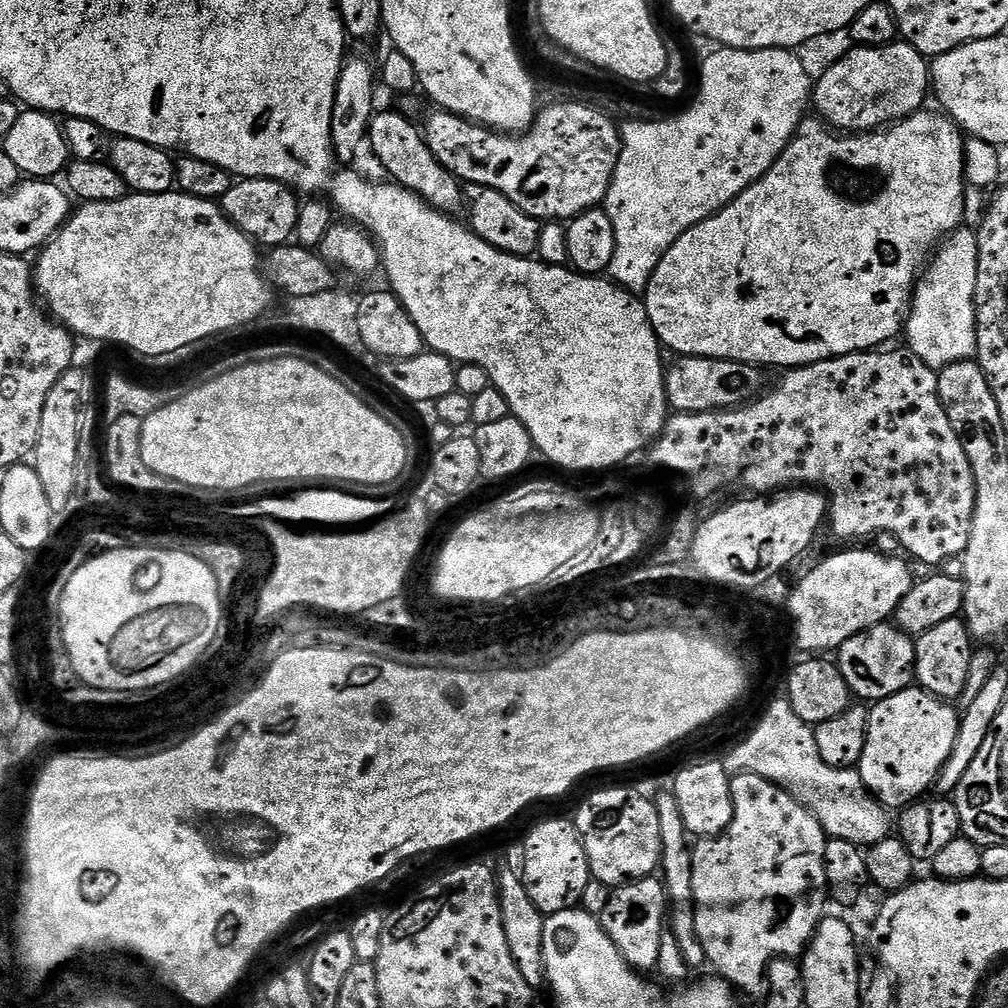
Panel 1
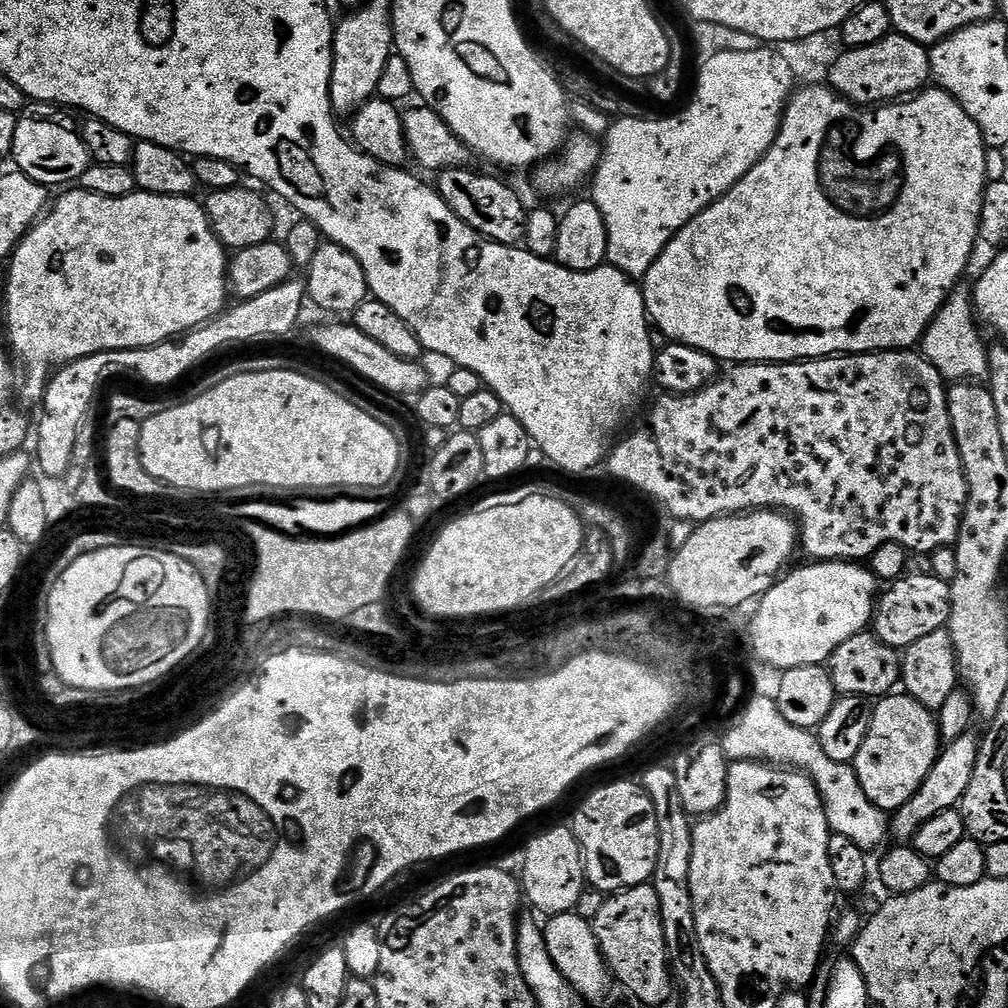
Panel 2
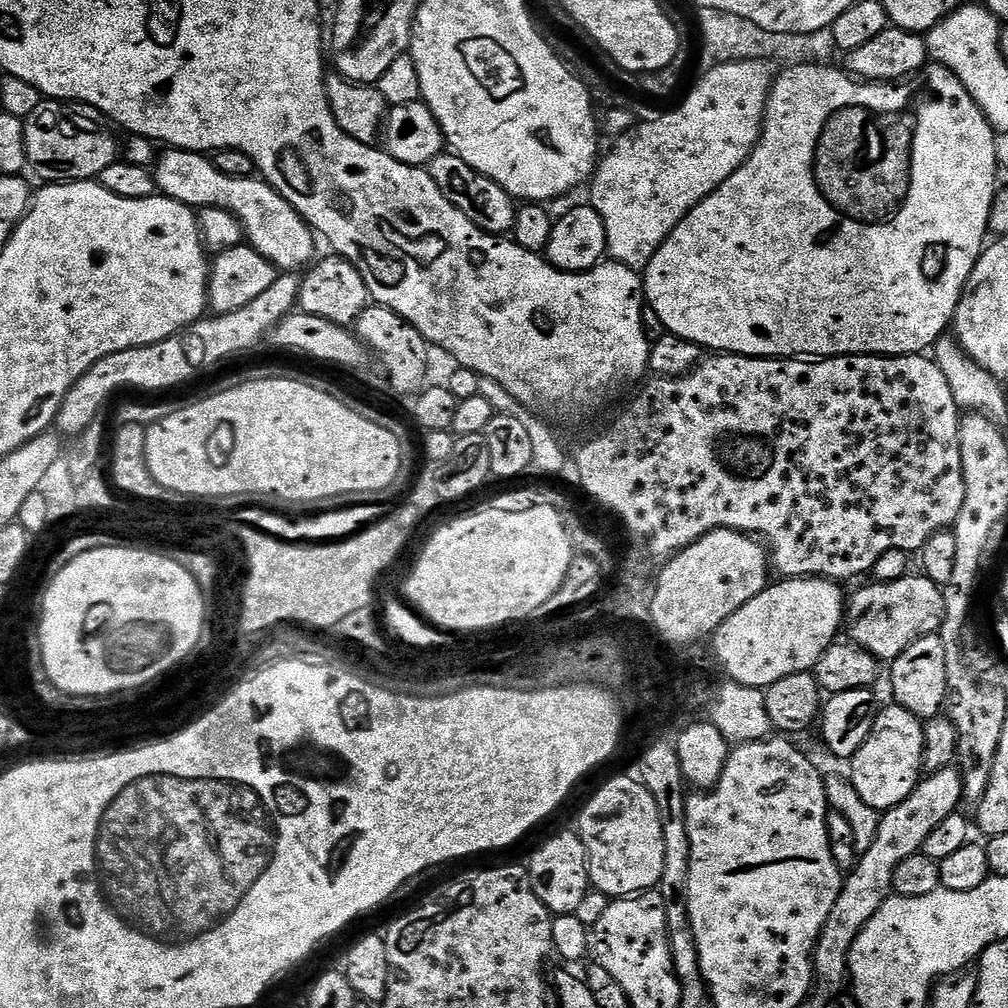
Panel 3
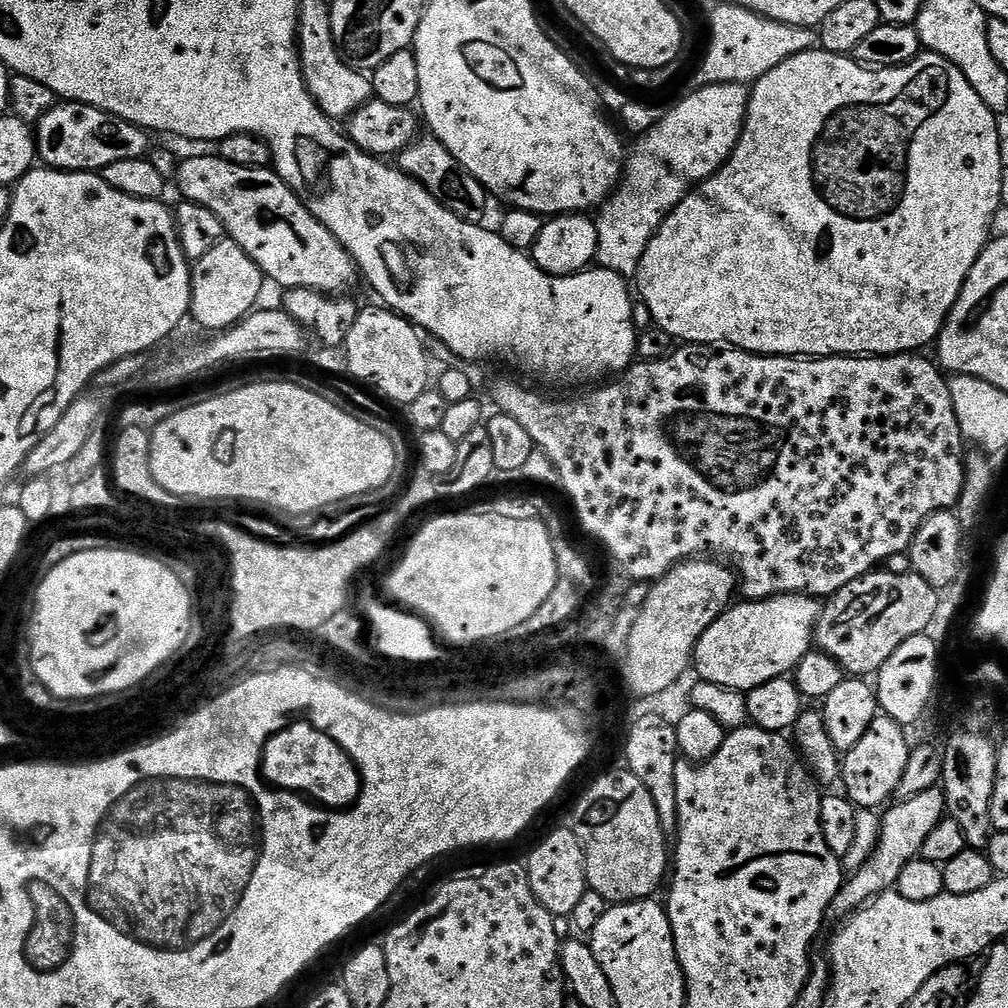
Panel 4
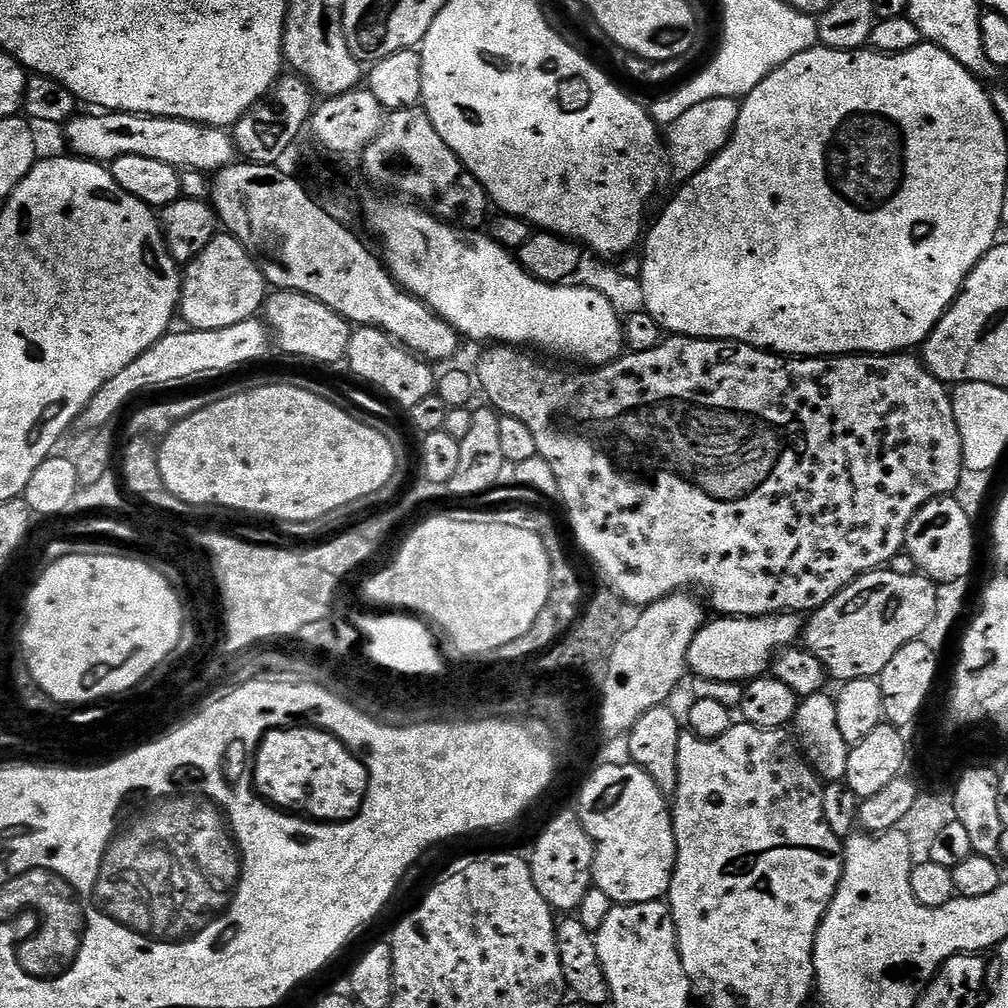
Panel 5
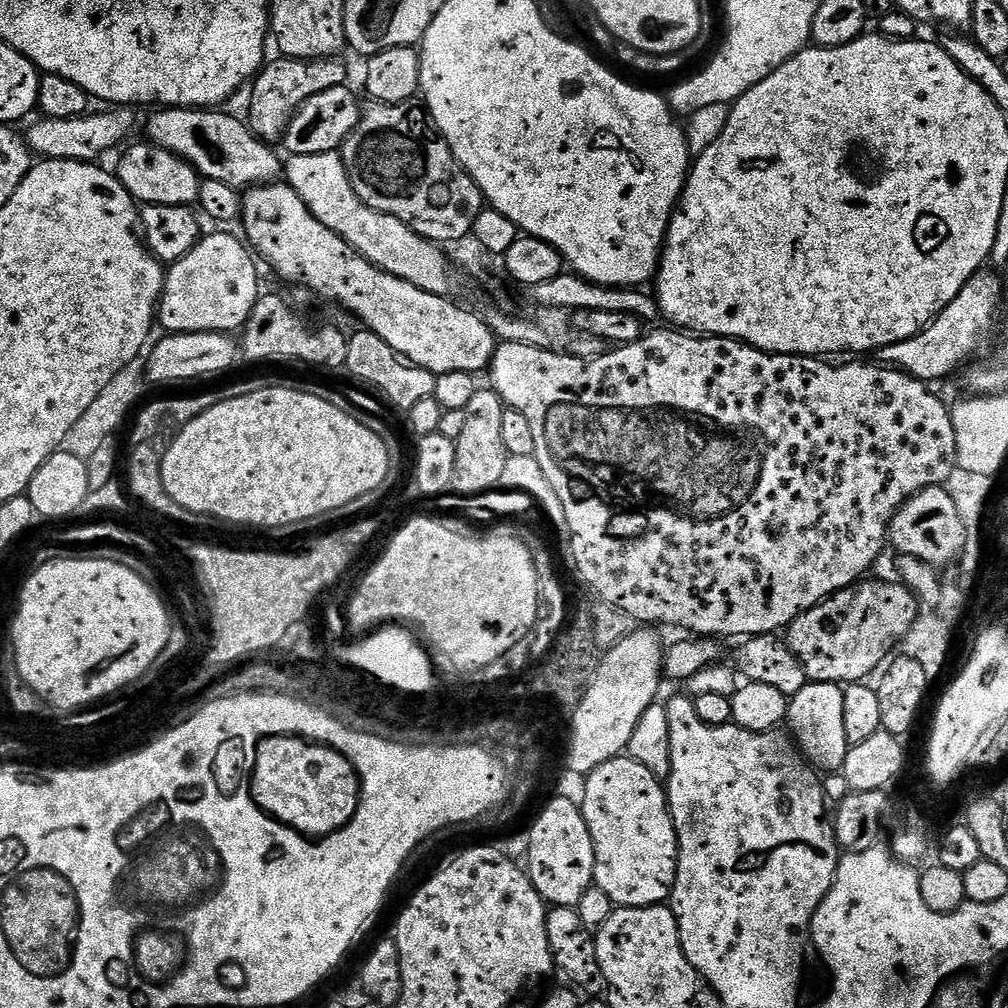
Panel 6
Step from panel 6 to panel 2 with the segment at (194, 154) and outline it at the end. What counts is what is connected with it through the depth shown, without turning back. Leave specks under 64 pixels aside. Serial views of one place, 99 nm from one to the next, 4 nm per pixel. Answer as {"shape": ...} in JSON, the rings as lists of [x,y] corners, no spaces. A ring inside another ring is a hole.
{"shape":[[[43,102],[29,103],[28,107],[18,116],[18,131],[14,134],[14,146],[11,159],[16,159],[15,167],[24,172],[39,184],[75,185],[86,174],[88,167],[94,162],[84,141],[81,129],[55,104]]]}

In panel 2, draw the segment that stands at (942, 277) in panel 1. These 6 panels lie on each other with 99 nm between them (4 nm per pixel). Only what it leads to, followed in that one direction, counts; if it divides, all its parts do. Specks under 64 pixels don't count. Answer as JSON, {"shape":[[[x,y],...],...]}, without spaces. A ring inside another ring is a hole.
{"shape":[[[964,286],[957,287],[948,295],[940,312],[932,319],[924,332],[922,355],[940,371],[948,382],[976,382],[988,375],[988,348],[976,329],[978,317],[974,311],[974,296]]]}

